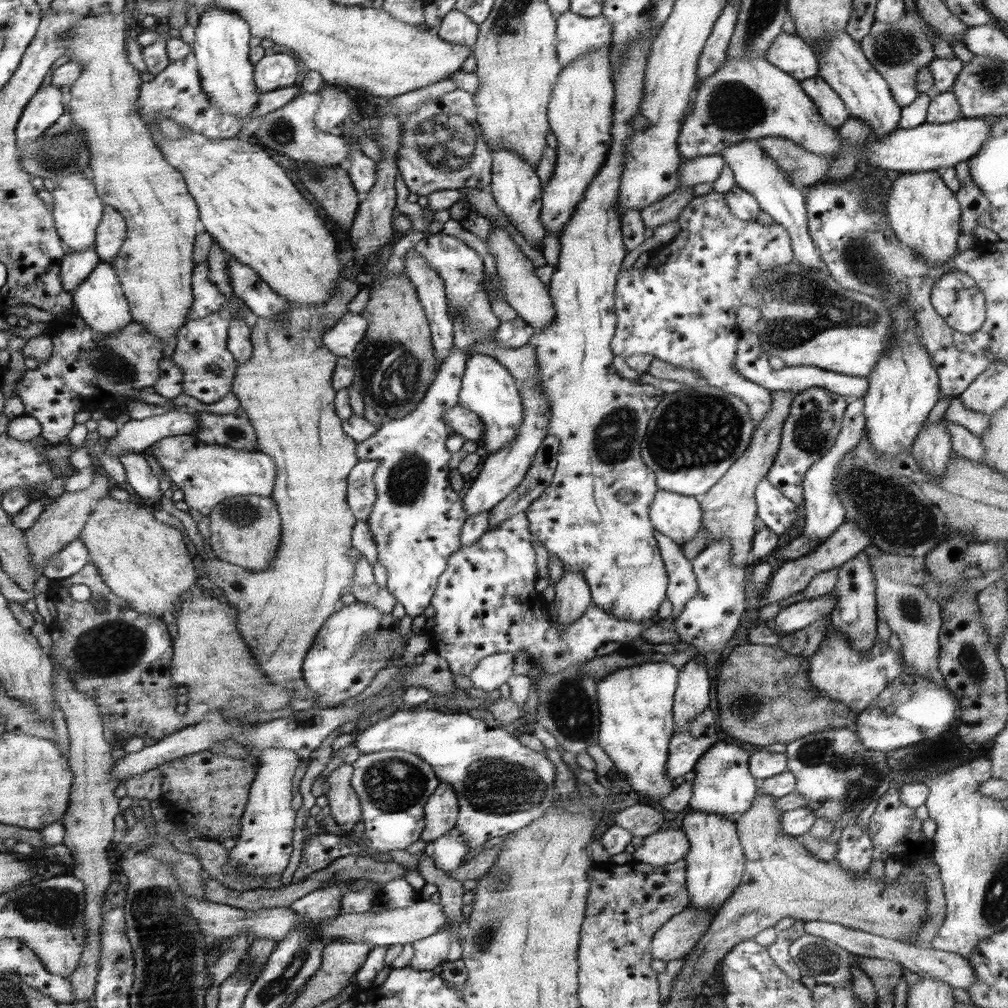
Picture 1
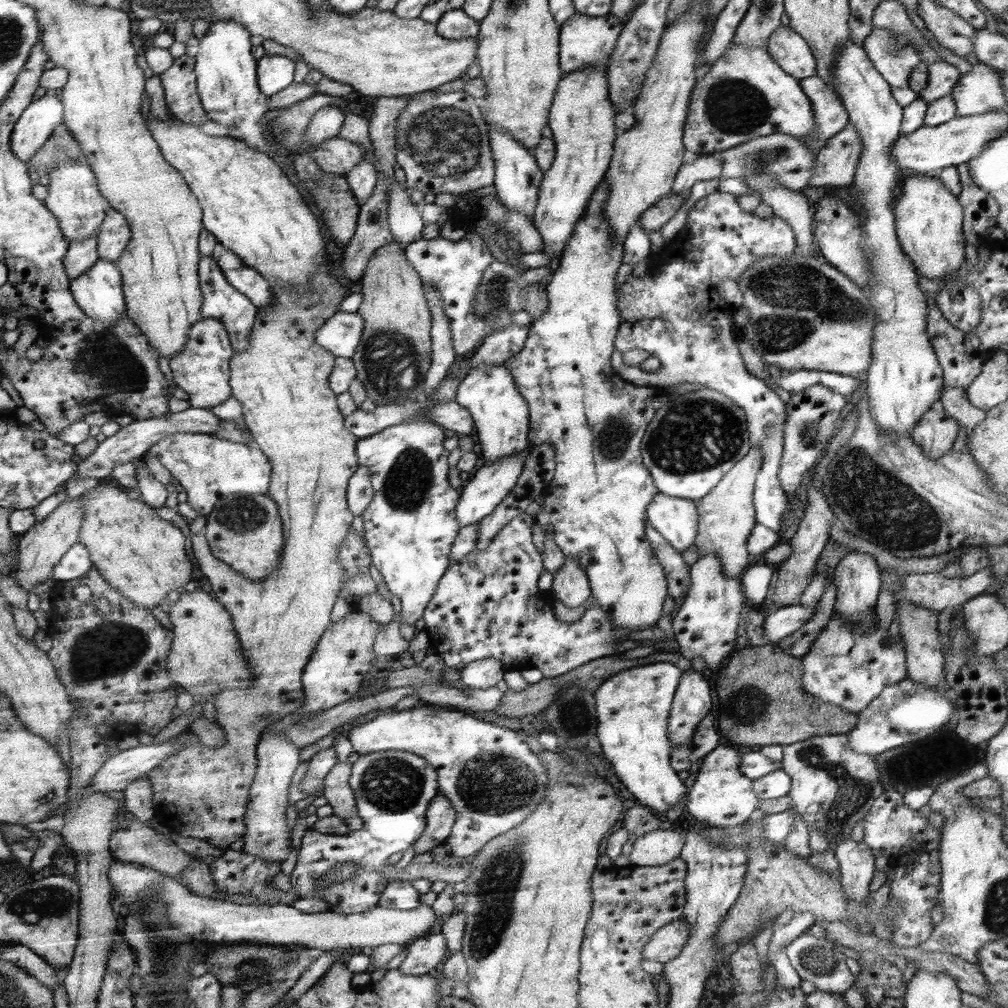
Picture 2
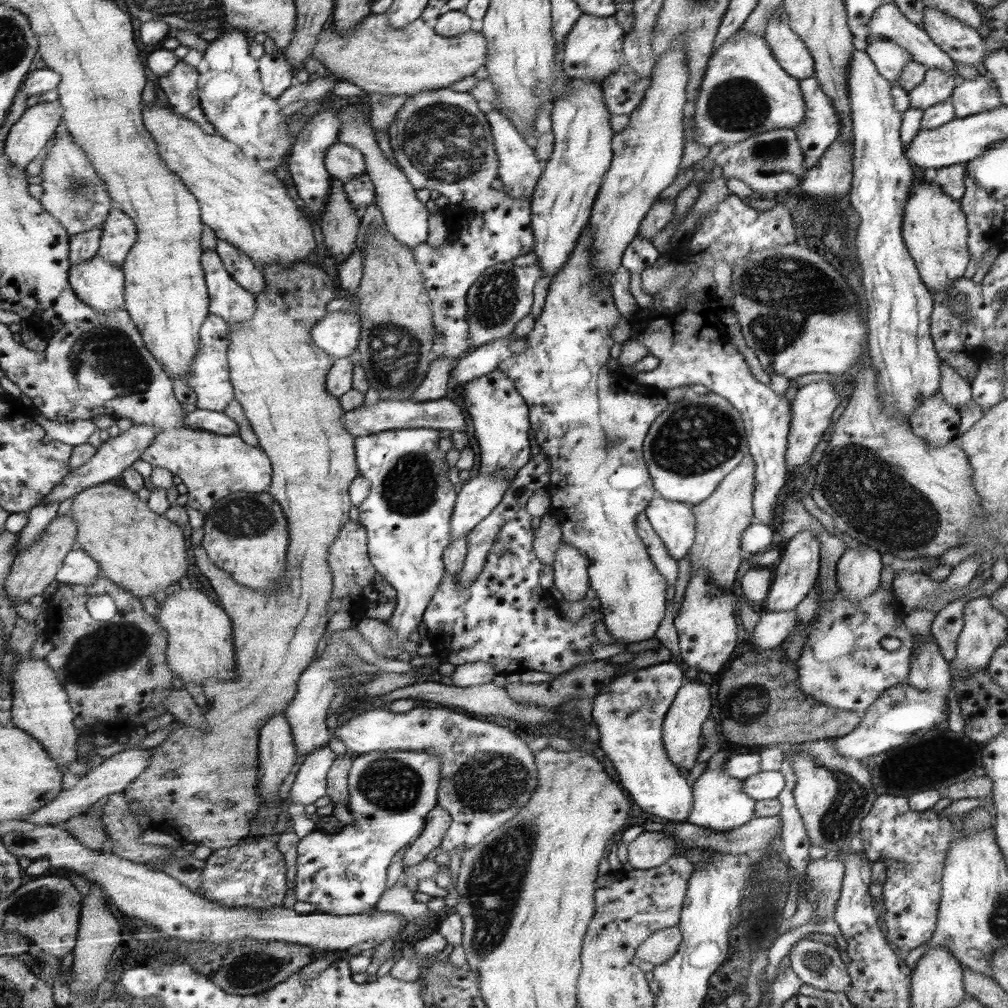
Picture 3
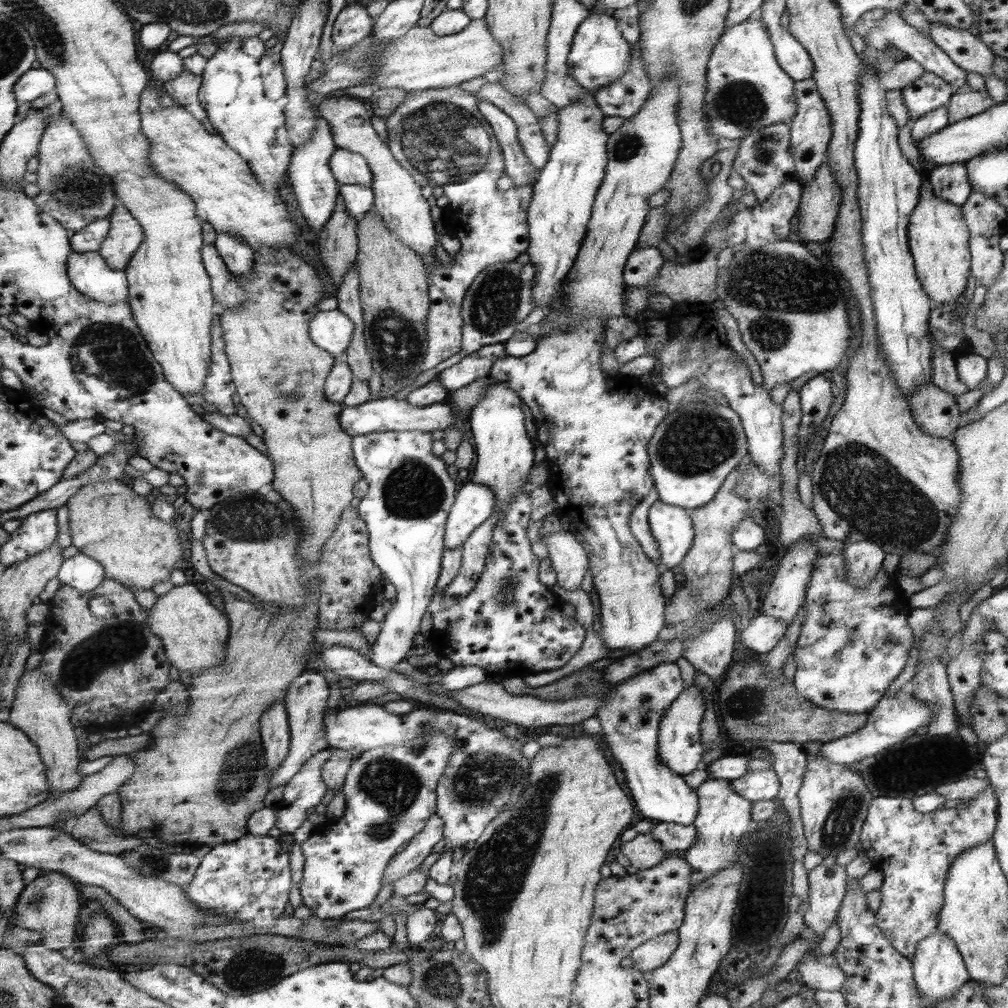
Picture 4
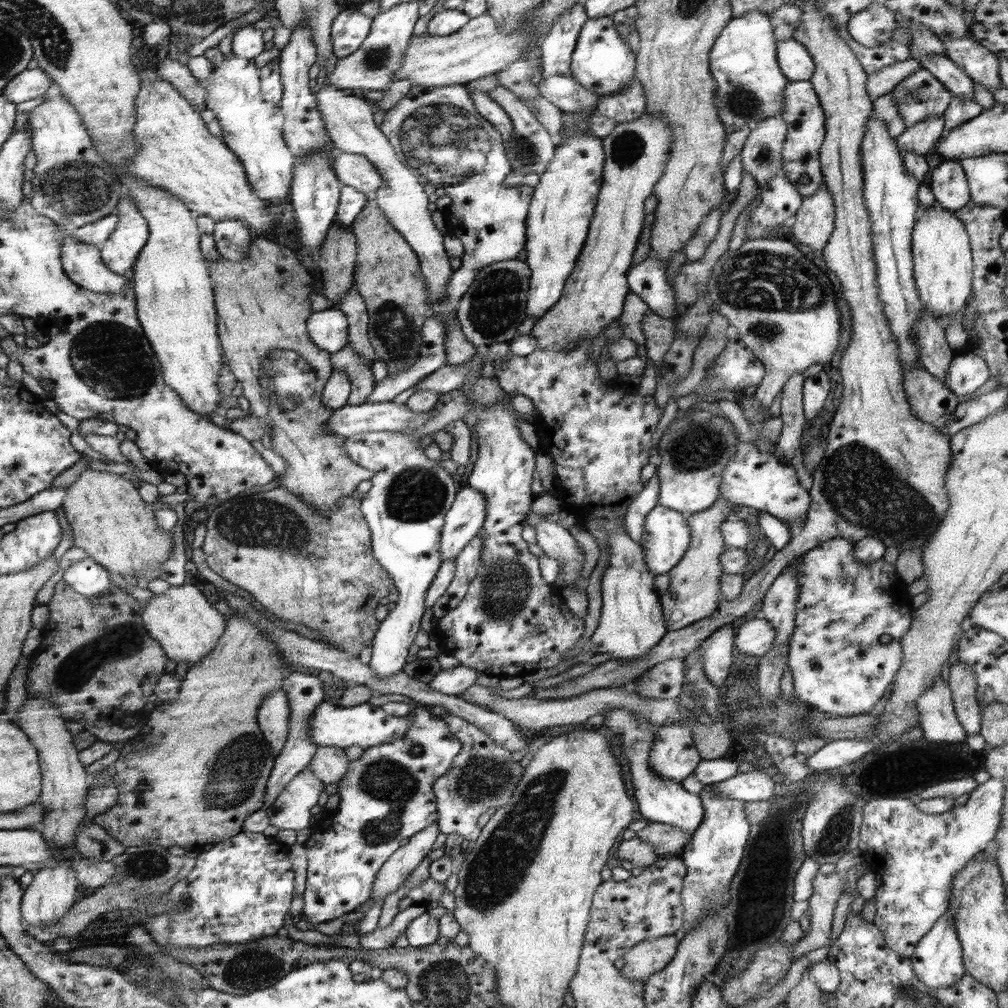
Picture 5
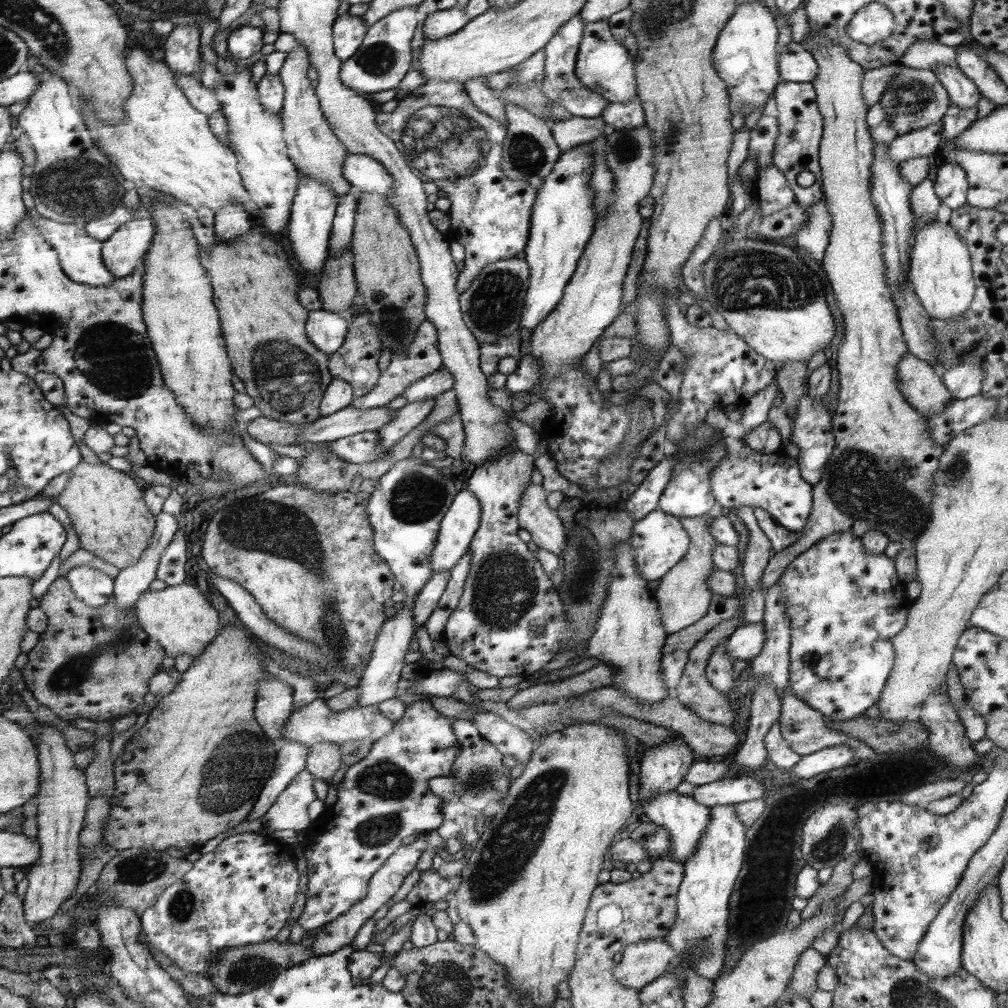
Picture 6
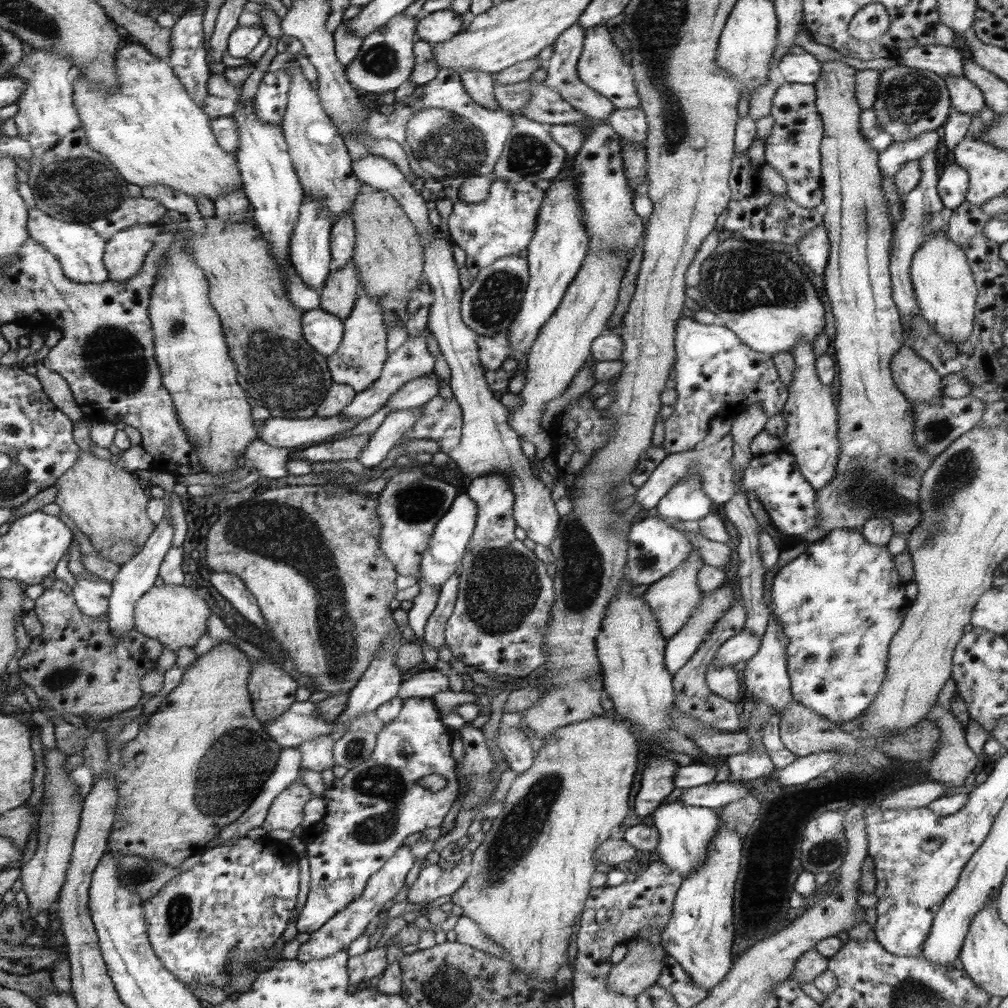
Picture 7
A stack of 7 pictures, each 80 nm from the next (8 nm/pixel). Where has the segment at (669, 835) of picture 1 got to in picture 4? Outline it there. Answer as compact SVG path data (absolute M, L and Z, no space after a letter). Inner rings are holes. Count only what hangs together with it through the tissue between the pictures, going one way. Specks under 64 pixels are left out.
M638 833L634 839L622 843L620 851L639 869L652 868L670 855L650 833Z

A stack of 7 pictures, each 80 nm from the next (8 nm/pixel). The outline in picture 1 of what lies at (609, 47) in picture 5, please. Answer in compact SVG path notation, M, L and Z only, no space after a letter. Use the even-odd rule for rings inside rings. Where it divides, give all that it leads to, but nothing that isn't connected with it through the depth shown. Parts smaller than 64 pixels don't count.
M573 12L556 16L556 50L563 68L588 51L611 47L611 22L605 16L586 18Z

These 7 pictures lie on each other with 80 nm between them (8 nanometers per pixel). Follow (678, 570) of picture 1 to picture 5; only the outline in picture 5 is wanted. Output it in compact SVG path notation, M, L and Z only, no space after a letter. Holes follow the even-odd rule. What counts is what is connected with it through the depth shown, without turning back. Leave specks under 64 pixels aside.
M658 472L654 474L645 487L635 495L632 502L629 502L626 514L623 518L625 530L630 538L640 544L643 542L644 521L647 514L659 503L659 481Z

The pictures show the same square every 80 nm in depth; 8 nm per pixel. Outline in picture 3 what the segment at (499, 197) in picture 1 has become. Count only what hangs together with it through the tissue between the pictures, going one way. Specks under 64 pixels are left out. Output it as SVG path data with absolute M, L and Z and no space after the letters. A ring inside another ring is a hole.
M477 101L477 103L490 125L491 137L499 162L497 176L502 180L504 193L516 200L526 197L528 203L531 203L532 193L541 177L545 163L539 160L533 148L527 144L518 129L505 116L502 116L491 102Z

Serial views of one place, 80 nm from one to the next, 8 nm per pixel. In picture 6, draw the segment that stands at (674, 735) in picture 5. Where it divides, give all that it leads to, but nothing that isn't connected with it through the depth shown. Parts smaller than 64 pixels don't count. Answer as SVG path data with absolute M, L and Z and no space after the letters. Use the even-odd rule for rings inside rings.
M682 736L670 744L646 748L639 773L641 805L657 794L676 789L695 763L694 756Z

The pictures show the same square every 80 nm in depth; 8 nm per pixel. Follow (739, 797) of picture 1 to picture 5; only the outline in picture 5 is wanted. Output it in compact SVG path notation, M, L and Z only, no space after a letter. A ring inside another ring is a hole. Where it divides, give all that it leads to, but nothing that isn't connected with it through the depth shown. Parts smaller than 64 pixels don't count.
M704 785L699 797L704 807L704 820L693 832L689 843L679 853L687 866L681 899L684 905L683 921L674 936L680 940L685 932L726 898L726 887L738 873L740 860L744 856L749 832L753 828L744 816L743 800L719 797L710 785Z

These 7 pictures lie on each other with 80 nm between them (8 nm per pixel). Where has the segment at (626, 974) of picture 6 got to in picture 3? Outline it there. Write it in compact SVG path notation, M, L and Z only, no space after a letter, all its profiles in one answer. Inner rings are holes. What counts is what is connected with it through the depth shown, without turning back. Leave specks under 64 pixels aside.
M679 925L657 930L636 949L634 956L642 961L659 966L674 957L682 939Z

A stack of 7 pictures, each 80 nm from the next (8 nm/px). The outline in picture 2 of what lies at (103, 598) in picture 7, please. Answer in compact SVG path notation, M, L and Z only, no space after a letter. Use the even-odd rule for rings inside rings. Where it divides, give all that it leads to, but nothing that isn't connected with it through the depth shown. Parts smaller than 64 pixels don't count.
M78 541L67 554L54 566L51 578L57 581L69 581L83 577L88 570L94 568L89 550Z

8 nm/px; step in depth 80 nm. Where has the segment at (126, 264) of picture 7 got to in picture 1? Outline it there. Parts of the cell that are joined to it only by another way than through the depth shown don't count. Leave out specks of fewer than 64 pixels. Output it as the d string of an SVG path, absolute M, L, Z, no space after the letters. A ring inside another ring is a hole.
M107 206L96 234L96 252L100 261L110 262L118 256L120 248L127 240L127 230L124 215L112 206Z

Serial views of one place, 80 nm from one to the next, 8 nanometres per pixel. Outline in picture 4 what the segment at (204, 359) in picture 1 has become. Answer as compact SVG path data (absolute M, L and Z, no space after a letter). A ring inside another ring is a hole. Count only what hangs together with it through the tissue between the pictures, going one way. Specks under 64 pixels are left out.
M216 315L212 324L213 349L211 351L210 373L206 378L203 399L208 404L214 404L216 410L224 415L236 413L232 396L235 393L235 383L231 375L231 363L227 357L226 344L223 338L220 315Z

